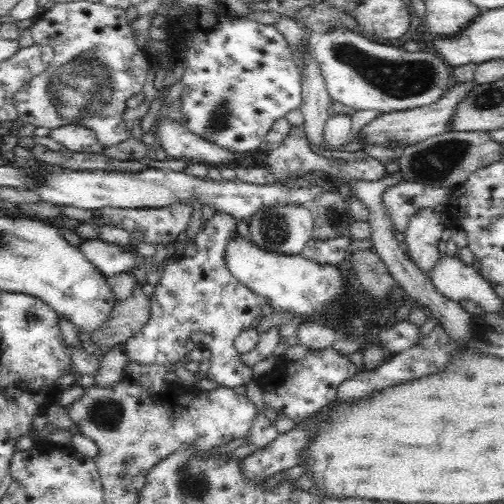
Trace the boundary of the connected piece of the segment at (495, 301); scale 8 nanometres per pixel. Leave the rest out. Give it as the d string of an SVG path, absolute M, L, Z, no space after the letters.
M441 255L438 264L423 277L430 278L434 288L454 302L469 300L488 314L503 311L502 299L496 295L492 284L472 265L464 265L455 256Z

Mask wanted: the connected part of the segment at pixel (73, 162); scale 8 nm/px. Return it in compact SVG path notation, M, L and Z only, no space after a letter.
M31 146L30 151L36 161L44 162L46 165L60 166L71 170L104 170L105 172L142 172L148 169L147 165L138 161L122 161L107 158L99 153L84 152L53 152L46 146Z

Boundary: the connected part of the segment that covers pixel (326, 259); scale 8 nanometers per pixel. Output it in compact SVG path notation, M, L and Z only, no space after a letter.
M345 236L328 240L312 238L304 245L301 256L320 265L337 267L351 256L345 252L351 241Z

